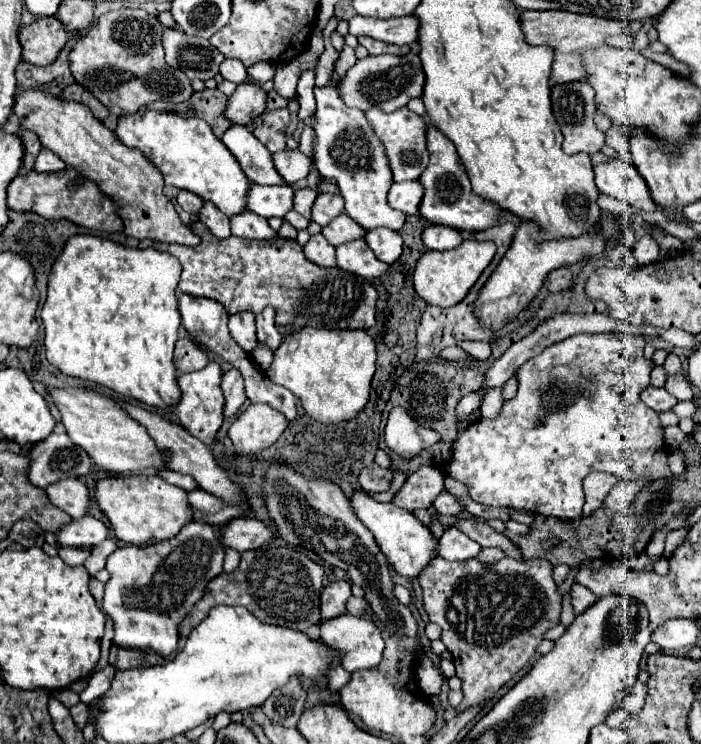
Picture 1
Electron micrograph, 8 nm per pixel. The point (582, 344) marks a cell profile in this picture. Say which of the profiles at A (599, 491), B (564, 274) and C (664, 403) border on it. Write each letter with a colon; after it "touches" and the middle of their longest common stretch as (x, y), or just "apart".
A: touches (583, 488)
B: apart
C: touches (645, 403)

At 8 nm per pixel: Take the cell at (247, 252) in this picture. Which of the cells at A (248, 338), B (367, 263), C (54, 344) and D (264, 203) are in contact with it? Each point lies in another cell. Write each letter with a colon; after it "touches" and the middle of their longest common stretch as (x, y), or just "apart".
A: touches (242, 311)
B: touches (353, 273)
C: touches (171, 255)
D: apart

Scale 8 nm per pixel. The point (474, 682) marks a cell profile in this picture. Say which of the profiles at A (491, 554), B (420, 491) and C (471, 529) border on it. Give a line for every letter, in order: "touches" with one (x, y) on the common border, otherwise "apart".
A: touches (489, 562)
B: apart
C: touches (513, 558)

